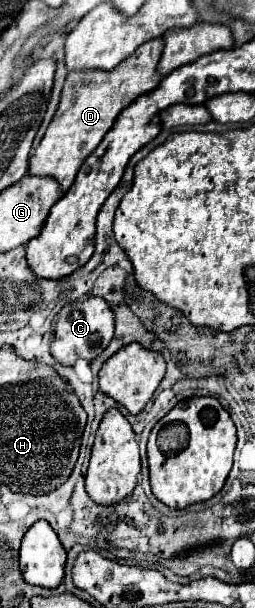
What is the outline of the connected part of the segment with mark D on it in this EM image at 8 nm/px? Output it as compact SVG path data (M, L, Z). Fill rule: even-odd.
M151 40L145 42L133 56L123 60L113 72L105 70L85 70L85 72L69 72L63 90L61 100L57 106L57 112L51 120L51 124L45 130L45 136L41 138L39 146L33 150L29 158L29 176L49 176L59 182L59 188L65 192L79 172L85 158L99 146L107 130L113 126L115 118L121 110L125 110L129 104L133 104L139 96L151 92L161 82L161 76L155 72L155 66L159 62L163 48L163 40Z

